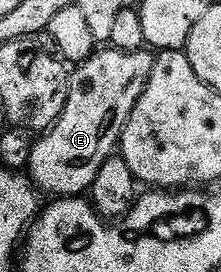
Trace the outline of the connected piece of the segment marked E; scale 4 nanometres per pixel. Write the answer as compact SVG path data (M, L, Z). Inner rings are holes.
M97 50L85 64L79 65L71 73L68 85L66 106L54 127L39 137L40 141L32 144L32 153L26 169L33 185L48 198L80 198L91 189L94 178L102 166L120 147L120 136L124 133L130 114L134 114L134 106L138 106L138 98L146 90L146 82L150 82L150 70L154 59L148 50L139 52L119 52L117 50Z

